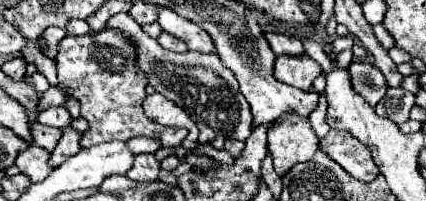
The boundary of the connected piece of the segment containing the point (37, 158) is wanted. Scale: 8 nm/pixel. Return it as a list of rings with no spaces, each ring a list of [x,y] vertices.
[[[30,145],[28,149],[24,149],[18,157],[16,157],[16,165],[20,169],[20,173],[28,175],[30,181],[42,181],[50,175],[52,167],[48,165],[48,159],[50,159],[50,153],[44,149],[44,147],[36,147],[36,145]]]

